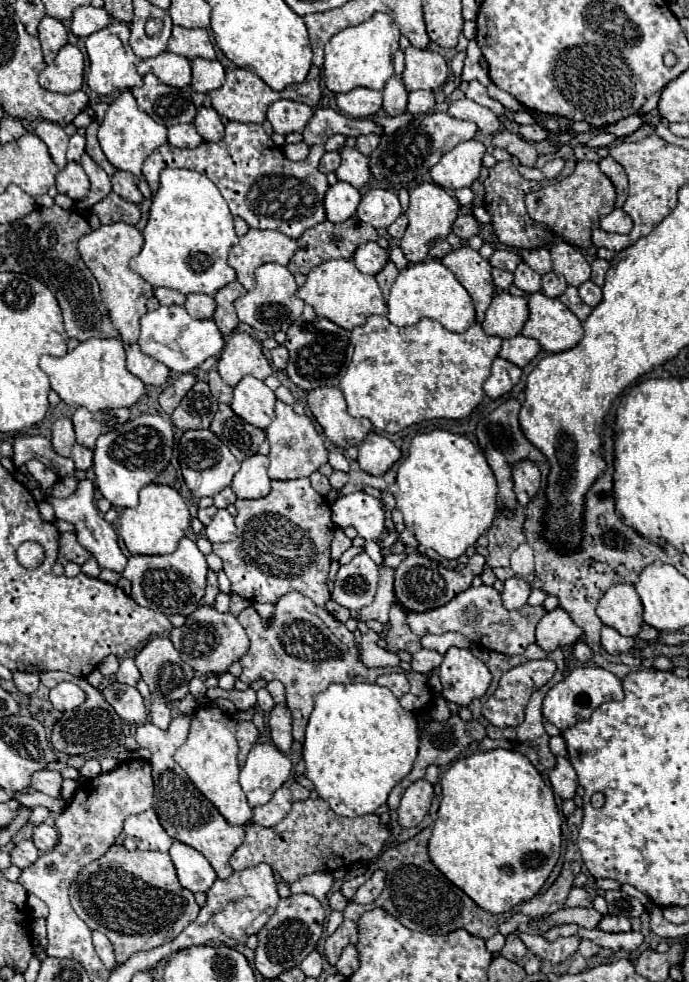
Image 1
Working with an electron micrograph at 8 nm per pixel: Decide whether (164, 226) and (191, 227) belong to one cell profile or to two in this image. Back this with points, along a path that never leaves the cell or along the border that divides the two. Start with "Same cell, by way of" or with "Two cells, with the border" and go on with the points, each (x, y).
Same cell, by way of (178, 225)

